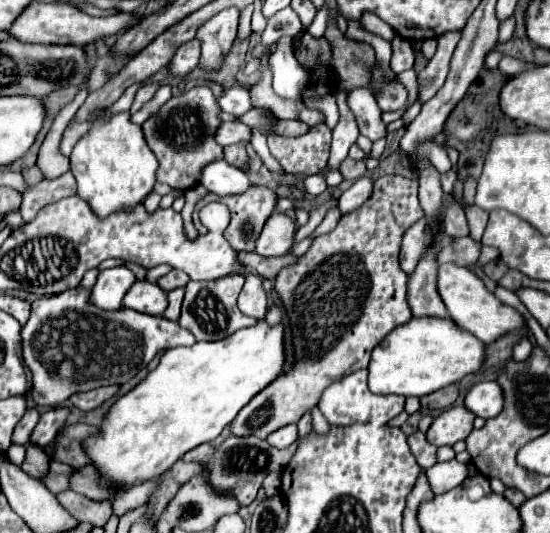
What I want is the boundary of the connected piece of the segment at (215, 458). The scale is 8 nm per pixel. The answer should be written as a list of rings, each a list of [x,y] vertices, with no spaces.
[[[230,435],[218,449],[212,449],[210,443],[204,443],[204,447],[196,447],[196,449],[188,451],[188,455],[184,455],[184,459],[206,463],[206,469],[212,471],[212,483],[216,483],[216,487],[224,487],[224,491],[232,491],[238,497],[240,505],[246,507],[256,499],[262,479],[272,471],[286,469],[288,463],[292,461],[296,449],[298,449],[298,441],[286,449],[274,449],[274,447],[264,447],[262,439]]]

